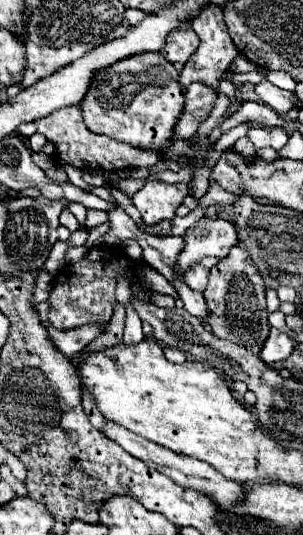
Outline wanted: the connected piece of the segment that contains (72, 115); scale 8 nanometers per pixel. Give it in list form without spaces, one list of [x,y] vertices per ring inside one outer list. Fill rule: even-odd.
[[[78,106],[54,110],[46,118],[38,118],[34,124],[36,124],[36,130],[40,134],[44,134],[50,142],[56,144],[56,160],[68,162],[68,164],[72,164],[76,168],[82,168],[82,170],[120,172],[124,168],[140,168],[140,166],[152,168],[158,162],[158,156],[154,152],[150,152],[150,150],[138,150],[134,146],[116,142],[116,140],[112,140],[108,136],[98,136],[98,134],[90,132],[82,122]]]

